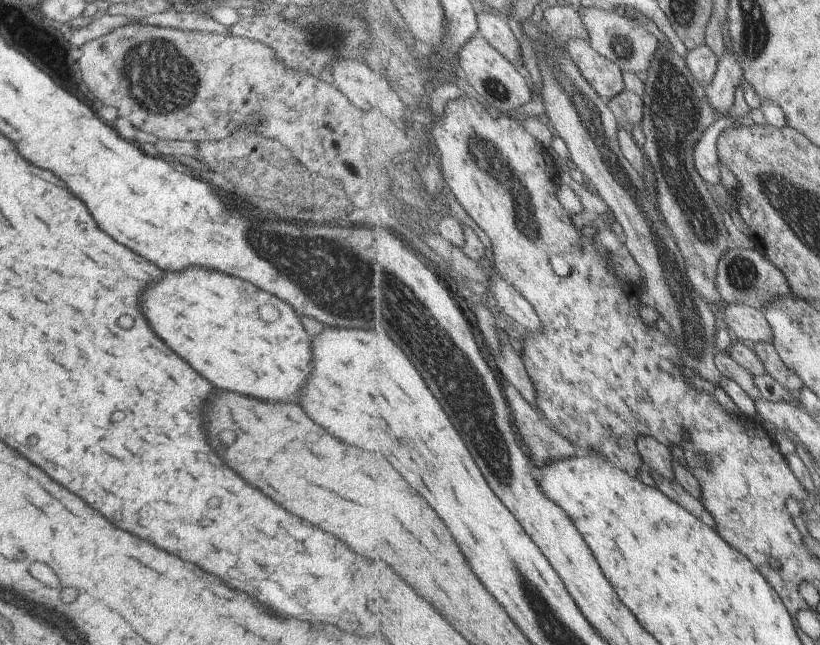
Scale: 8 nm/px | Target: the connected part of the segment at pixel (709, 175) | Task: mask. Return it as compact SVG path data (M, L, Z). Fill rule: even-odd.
M717 120L715 126L709 129L695 145L694 165L697 172L707 183L721 185L721 161L718 153L718 140L724 131L726 123Z

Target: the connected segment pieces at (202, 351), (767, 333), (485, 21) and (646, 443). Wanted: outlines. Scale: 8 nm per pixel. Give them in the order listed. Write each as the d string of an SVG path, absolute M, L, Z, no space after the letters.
M183 270L163 272L157 284L151 284L141 294L141 314L149 328L159 336L169 350L185 360L197 374L221 390L239 392L253 398L287 402L295 400L295 392L301 388L309 372L309 336L305 334L299 318L284 300L257 290L241 278L229 274L217 274L215 270Z
M724 302L720 313L730 333L734 333L739 340L751 345L772 342L770 324L759 309L745 303Z
M483 10L487 14L479 12L480 35L489 41L501 54L505 55L514 65L523 66L523 48L517 36L511 32L511 26L506 22L503 13L494 10Z
M649 435L637 438L636 444L642 460L650 470L656 470L661 476L676 480L671 448Z

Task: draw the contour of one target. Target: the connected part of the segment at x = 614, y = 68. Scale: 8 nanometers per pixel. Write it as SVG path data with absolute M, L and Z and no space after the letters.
M570 39L564 44L583 76L604 101L626 89L622 68L595 49L589 39Z

